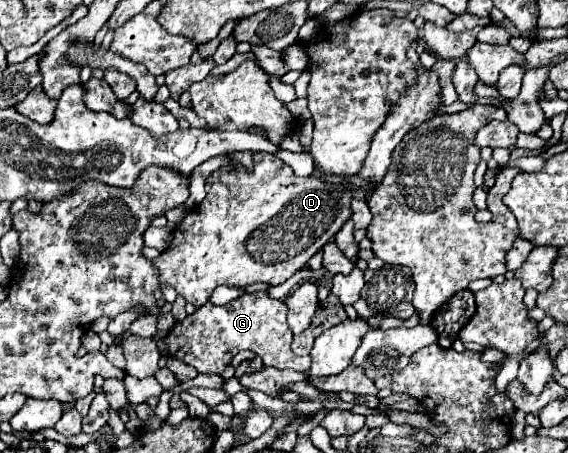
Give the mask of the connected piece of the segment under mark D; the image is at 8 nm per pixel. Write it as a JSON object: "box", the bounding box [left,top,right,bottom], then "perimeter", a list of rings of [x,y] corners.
{"box":[155,153,375,307],"perimeter":[[[255,153],[253,173],[247,173],[245,169],[221,167],[219,171],[207,177],[205,191],[207,197],[201,201],[201,205],[187,213],[187,217],[175,229],[171,245],[155,259],[161,283],[173,285],[175,291],[195,307],[205,305],[213,289],[219,285],[245,287],[257,281],[281,285],[283,281],[287,281],[293,273],[303,269],[305,263],[325,243],[329,243],[339,233],[345,221],[351,219],[353,211],[349,199],[355,197],[367,201],[375,191],[375,185],[369,185],[359,175],[349,175],[339,185],[321,181],[313,175],[297,177],[293,169],[287,163],[283,163],[277,155]]]}

